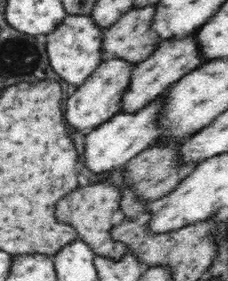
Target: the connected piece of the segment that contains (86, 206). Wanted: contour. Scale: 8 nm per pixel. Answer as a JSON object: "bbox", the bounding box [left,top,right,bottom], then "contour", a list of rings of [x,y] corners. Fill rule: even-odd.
{"bbox":[56,180,129,259],"contour":[[[106,180],[88,184],[83,188],[74,189],[68,197],[64,197],[58,207],[56,207],[56,219],[60,223],[71,225],[77,233],[77,239],[87,243],[93,253],[110,259],[122,259],[124,255],[129,253],[129,249],[119,241],[114,241],[110,237],[113,228],[110,221],[114,211],[119,209],[121,199],[120,188]]]}

